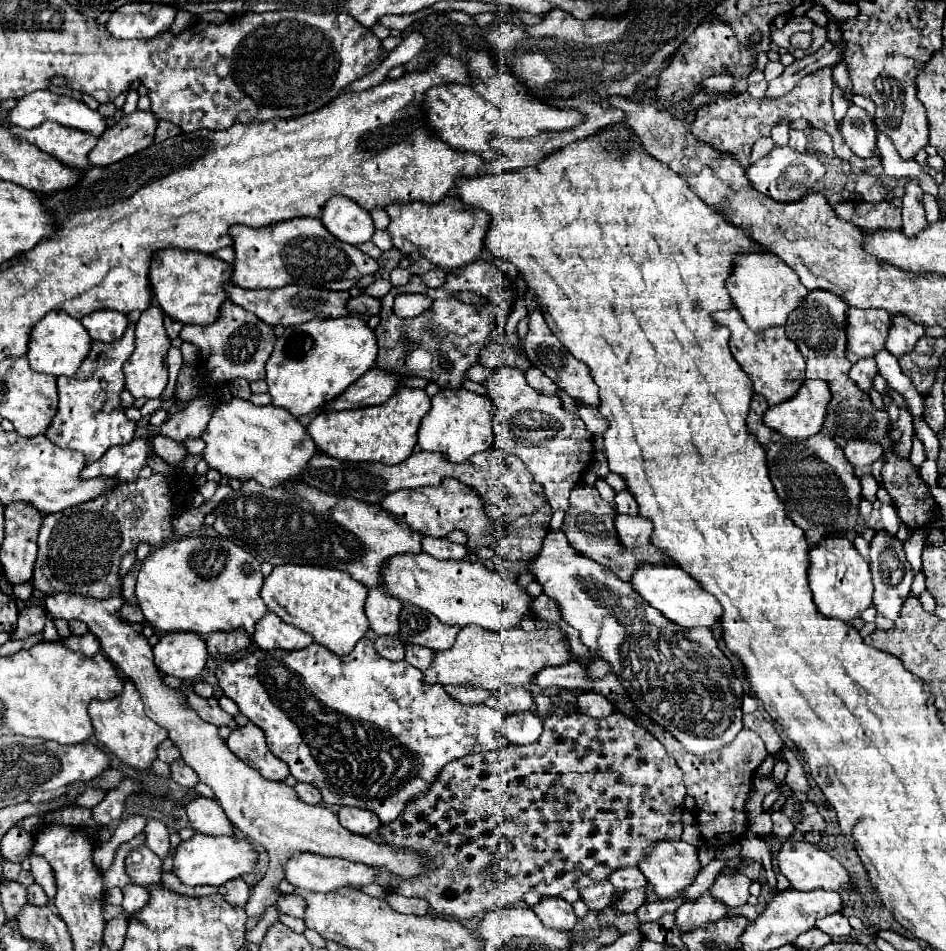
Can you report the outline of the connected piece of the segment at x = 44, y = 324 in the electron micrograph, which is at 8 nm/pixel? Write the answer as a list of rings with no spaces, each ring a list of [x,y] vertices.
[[[50,311],[42,321],[34,325],[30,331],[30,343],[28,343],[28,359],[30,367],[38,373],[48,373],[48,375],[72,375],[84,361],[88,349],[90,349],[90,335],[82,327],[78,319],[72,319],[64,311]]]

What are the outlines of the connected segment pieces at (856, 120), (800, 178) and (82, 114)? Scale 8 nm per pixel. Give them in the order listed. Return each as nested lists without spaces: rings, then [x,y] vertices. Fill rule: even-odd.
[[[850,105],[844,121],[842,121],[842,135],[846,145],[852,149],[852,153],[860,159],[872,159],[878,157],[878,145],[876,145],[876,125],[872,121],[872,117],[856,107]]]
[[[774,147],[764,159],[748,165],[744,173],[756,191],[764,191],[764,195],[776,201],[796,201],[802,199],[818,179],[822,179],[826,167],[814,153],[796,153],[790,147]]]
[[[36,91],[36,93],[32,93],[32,95],[24,95],[22,99],[18,99],[16,107],[8,111],[6,119],[8,119],[10,125],[24,127],[24,129],[38,127],[38,125],[44,123],[44,121],[56,121],[56,123],[62,123],[62,125],[66,125],[66,127],[82,129],[82,131],[92,133],[92,135],[96,135],[96,137],[106,129],[104,119],[100,117],[98,111],[88,109],[82,101],[78,101],[78,99],[74,99],[74,97],[58,95],[58,93],[52,93],[52,91]]]

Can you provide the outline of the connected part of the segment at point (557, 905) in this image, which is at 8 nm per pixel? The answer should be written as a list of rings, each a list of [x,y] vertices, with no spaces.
[[[544,897],[538,905],[532,907],[532,911],[550,929],[572,931],[576,927],[576,923],[578,923],[578,919],[576,919],[576,915],[572,911],[572,905],[568,905],[560,897]]]

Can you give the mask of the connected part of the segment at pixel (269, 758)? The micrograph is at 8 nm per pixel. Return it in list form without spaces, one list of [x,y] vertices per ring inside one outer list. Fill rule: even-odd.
[[[246,723],[242,727],[232,729],[226,743],[238,759],[254,767],[266,779],[284,781],[290,775],[288,765],[268,749],[262,729],[256,727],[254,723]]]

